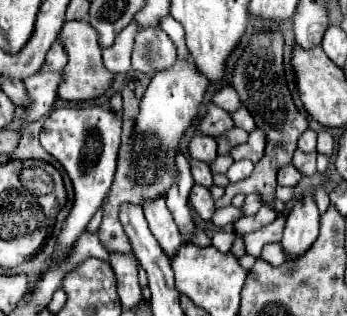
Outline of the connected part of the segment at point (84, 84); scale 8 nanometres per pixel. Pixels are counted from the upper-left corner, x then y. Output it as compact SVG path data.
M80 20L80 22L64 22L58 40L62 44L62 48L68 54L68 64L62 70L62 82L58 86L58 98L68 100L68 102L84 102L84 100L92 100L98 98L100 94L104 94L108 90L108 86L112 84L112 74L102 66L102 48L98 46L98 34L92 26L88 26L88 22Z

